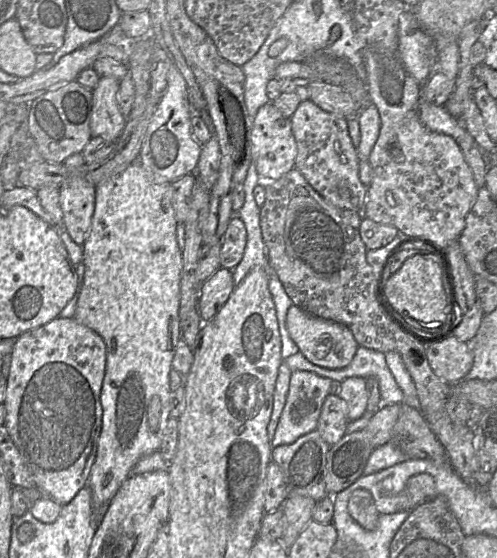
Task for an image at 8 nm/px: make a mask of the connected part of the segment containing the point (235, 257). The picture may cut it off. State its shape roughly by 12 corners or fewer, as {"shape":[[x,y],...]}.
{"shape":[[236,214],[229,221],[220,251],[221,266],[241,261],[247,231]]}

